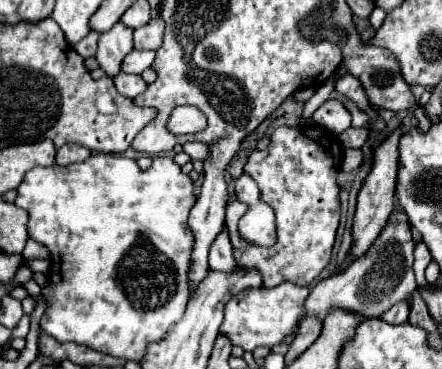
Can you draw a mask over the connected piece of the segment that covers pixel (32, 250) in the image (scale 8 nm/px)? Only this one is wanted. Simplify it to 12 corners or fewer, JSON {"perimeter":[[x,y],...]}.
{"perimeter":[[29,238],[23,258],[49,258],[43,244]]}

